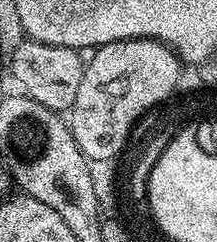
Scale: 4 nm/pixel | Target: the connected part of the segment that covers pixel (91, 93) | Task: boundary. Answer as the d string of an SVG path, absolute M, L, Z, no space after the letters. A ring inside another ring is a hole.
M122 39L97 47L96 56L89 67L83 69L81 89L77 89L77 101L73 101L69 112L69 126L77 145L88 160L116 158L127 127L132 127L136 116L148 104L162 98L171 90L171 84L179 81L181 60L170 47L157 39Z

